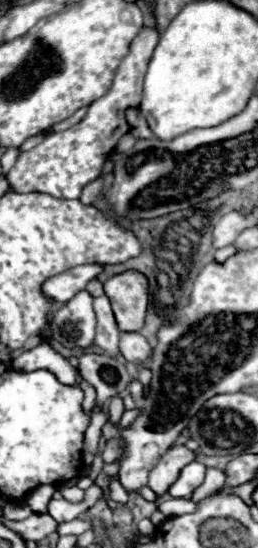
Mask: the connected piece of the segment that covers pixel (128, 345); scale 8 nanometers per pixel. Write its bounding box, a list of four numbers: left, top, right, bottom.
[119,333,153,365]

